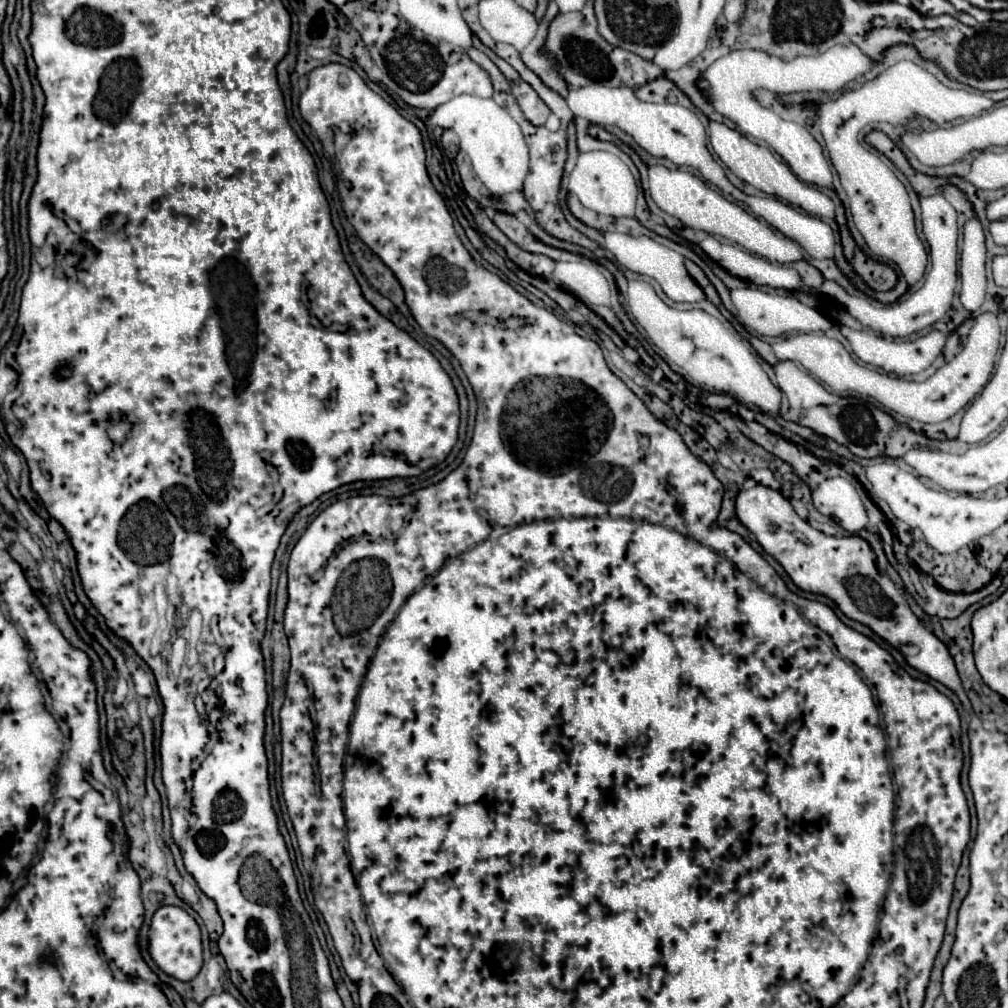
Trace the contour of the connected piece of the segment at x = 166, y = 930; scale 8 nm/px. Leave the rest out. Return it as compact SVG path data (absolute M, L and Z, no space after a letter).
M165 905L161 909L155 911L153 919L151 919L151 935L149 935L149 953L153 957L153 961L157 963L157 967L167 973L173 979L179 981L191 981L201 965L203 965L203 953L201 953L201 933L199 933L199 925L195 923L195 919L183 911L181 907L173 907L173 905Z

